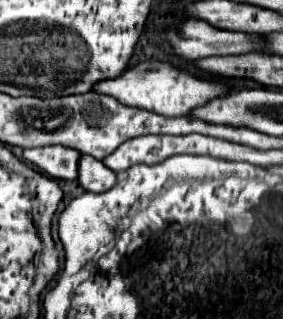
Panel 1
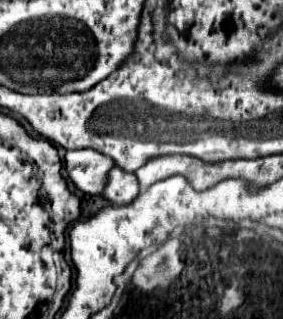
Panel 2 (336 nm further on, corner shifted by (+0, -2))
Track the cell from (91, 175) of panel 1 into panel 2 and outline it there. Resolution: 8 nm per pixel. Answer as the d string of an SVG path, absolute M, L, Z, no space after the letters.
M115 166L109 172L109 182L105 186L103 196L117 206L125 206L125 204L133 202L133 198L137 198L137 194L139 194L139 182L137 182L135 174L129 174Z

